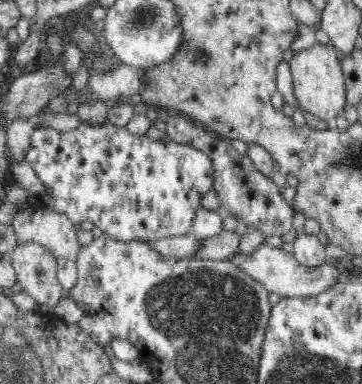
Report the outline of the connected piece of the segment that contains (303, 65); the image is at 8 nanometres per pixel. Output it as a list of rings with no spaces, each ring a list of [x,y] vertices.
[[[317,42],[313,47],[294,54],[289,64],[298,106],[321,120],[333,123],[346,105],[346,88],[339,53],[331,44],[323,46]]]

